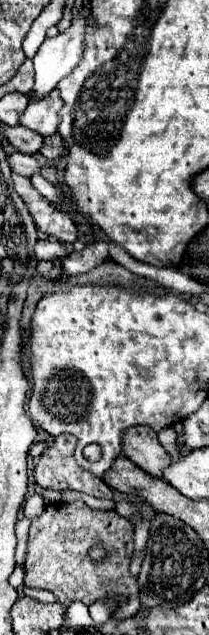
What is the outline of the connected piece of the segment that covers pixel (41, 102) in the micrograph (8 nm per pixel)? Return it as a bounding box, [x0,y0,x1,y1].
[21,90,63,136]

